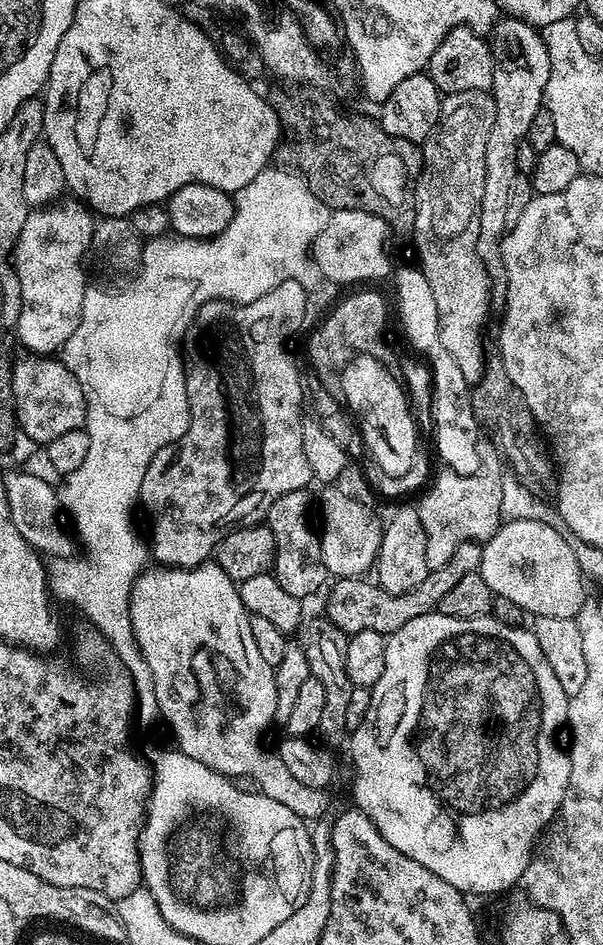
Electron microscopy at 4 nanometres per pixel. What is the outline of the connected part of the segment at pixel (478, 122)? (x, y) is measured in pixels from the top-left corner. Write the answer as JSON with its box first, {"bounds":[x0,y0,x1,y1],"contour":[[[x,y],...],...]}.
{"bounds":[414,90,496,386],"contour":[[[466,90],[465,92],[447,93],[440,103],[438,122],[435,123],[434,129],[424,140],[421,152],[424,156],[423,166],[420,170],[420,177],[416,181],[416,227],[414,237],[416,236],[416,252],[420,255],[418,266],[422,274],[426,274],[426,282],[430,282],[431,290],[434,294],[434,303],[438,306],[438,326],[442,334],[442,342],[454,358],[454,363],[462,369],[462,378],[466,378],[469,386],[473,386],[482,379],[486,361],[484,354],[484,336],[480,331],[484,328],[484,315],[490,312],[490,285],[488,275],[478,258],[476,243],[478,242],[478,218],[482,215],[482,186],[486,183],[486,138],[490,134],[490,126],[494,126],[494,114],[496,113],[496,103],[492,100],[491,91],[479,92],[478,90]]]}

